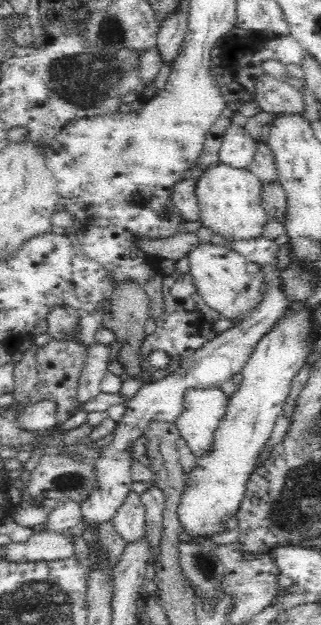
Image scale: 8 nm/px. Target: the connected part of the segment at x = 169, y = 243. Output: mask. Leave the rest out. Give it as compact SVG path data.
M177 232L175 235L163 239L137 238L136 243L140 250L161 257L161 259L170 259L171 261L179 261L188 255L200 242L196 232Z

